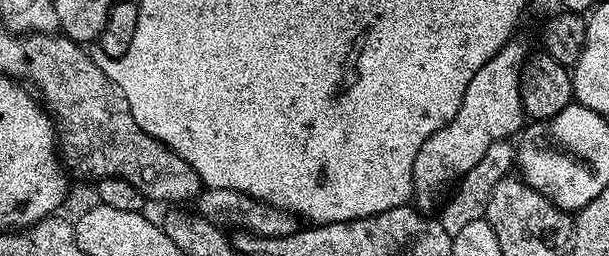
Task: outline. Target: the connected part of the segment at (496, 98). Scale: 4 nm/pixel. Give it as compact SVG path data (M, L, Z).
M514 38L504 44L486 64L475 70L475 78L471 78L467 94L463 94L463 106L459 106L455 118L435 130L435 134L419 146L413 167L413 195L418 209L436 209L442 197L467 174L467 170L471 170L487 150L491 150L491 142L508 140L522 131L527 117L521 101L521 71L527 51L519 40Z

